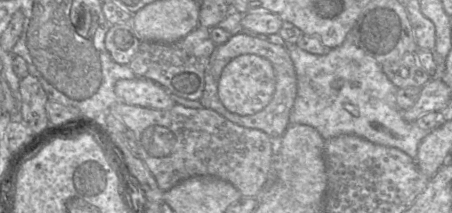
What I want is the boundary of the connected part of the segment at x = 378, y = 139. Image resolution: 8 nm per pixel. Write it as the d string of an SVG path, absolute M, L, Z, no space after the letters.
M348 34L344 42L325 54L311 54L296 45L287 45L297 77L297 95L290 112L291 124L303 124L315 128L328 140L332 137L351 134L372 143L397 148L416 159L421 141L428 135L413 122L404 119L396 104L397 87L384 74L380 64L358 46L354 37Z

